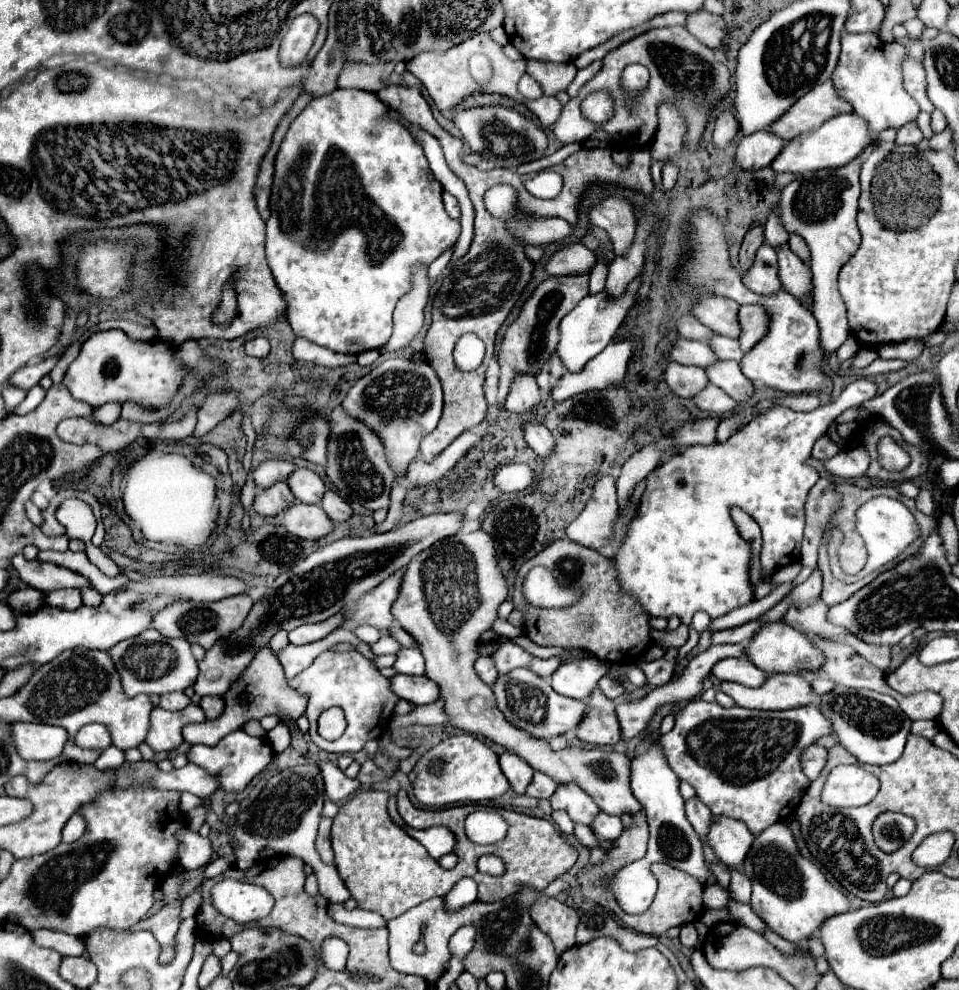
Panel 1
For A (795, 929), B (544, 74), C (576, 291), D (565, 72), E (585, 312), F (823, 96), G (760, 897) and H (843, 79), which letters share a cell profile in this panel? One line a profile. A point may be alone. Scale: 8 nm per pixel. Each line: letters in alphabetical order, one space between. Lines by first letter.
A G
B D
C
E
F
H

